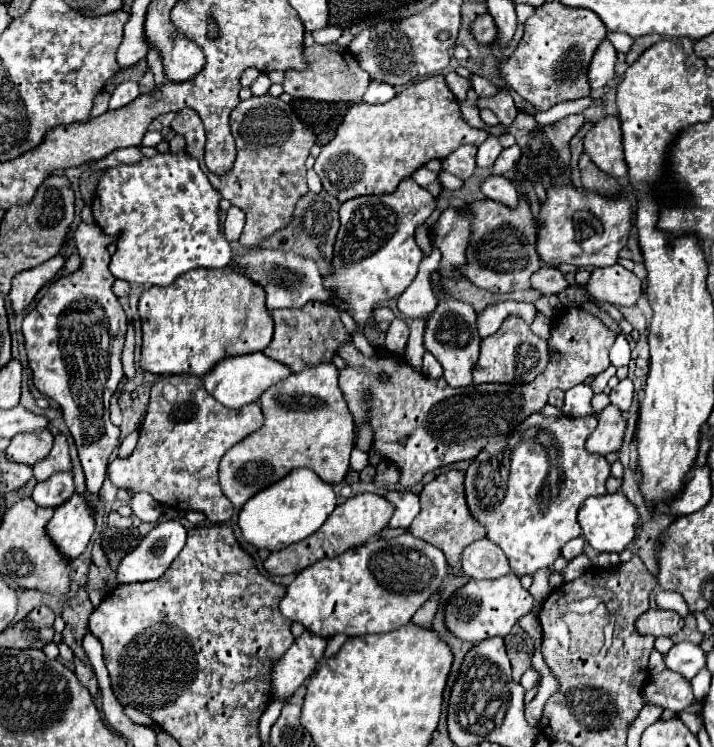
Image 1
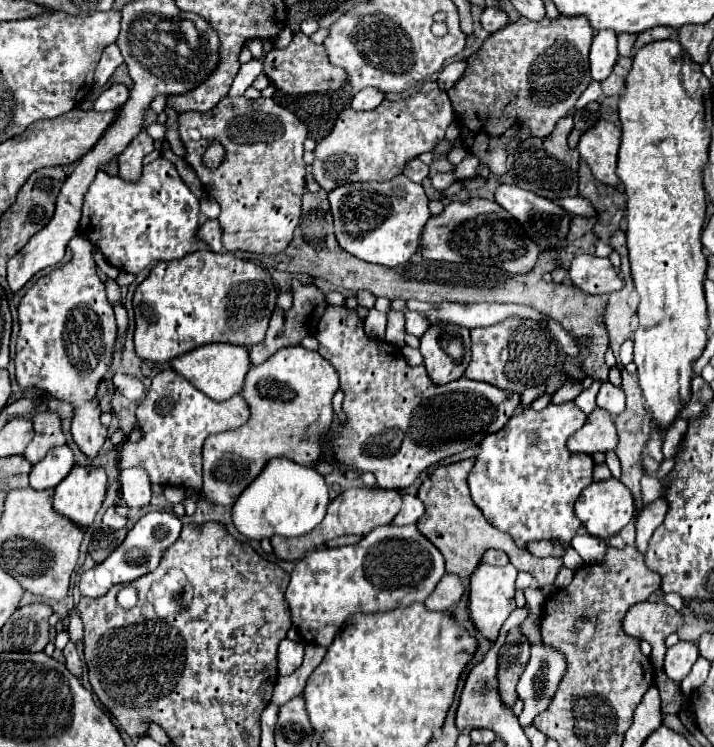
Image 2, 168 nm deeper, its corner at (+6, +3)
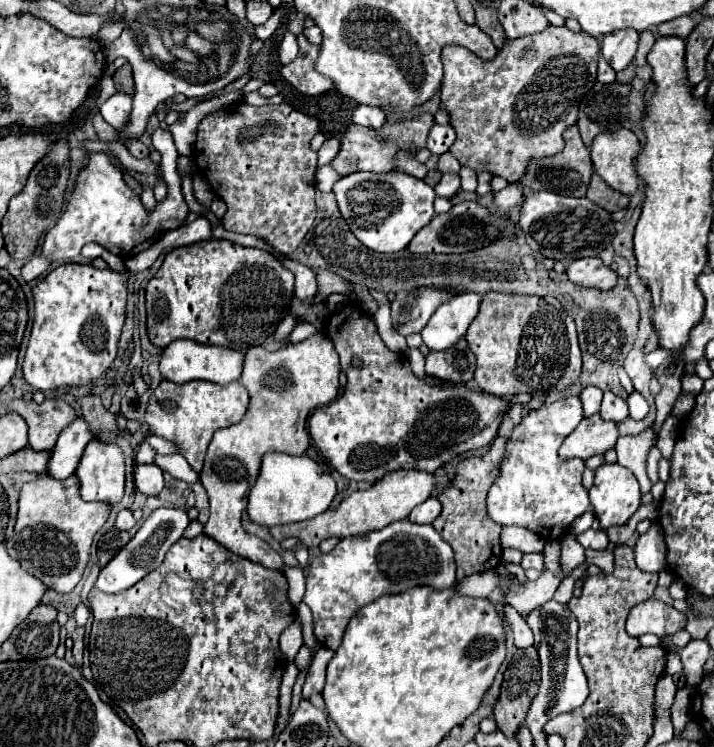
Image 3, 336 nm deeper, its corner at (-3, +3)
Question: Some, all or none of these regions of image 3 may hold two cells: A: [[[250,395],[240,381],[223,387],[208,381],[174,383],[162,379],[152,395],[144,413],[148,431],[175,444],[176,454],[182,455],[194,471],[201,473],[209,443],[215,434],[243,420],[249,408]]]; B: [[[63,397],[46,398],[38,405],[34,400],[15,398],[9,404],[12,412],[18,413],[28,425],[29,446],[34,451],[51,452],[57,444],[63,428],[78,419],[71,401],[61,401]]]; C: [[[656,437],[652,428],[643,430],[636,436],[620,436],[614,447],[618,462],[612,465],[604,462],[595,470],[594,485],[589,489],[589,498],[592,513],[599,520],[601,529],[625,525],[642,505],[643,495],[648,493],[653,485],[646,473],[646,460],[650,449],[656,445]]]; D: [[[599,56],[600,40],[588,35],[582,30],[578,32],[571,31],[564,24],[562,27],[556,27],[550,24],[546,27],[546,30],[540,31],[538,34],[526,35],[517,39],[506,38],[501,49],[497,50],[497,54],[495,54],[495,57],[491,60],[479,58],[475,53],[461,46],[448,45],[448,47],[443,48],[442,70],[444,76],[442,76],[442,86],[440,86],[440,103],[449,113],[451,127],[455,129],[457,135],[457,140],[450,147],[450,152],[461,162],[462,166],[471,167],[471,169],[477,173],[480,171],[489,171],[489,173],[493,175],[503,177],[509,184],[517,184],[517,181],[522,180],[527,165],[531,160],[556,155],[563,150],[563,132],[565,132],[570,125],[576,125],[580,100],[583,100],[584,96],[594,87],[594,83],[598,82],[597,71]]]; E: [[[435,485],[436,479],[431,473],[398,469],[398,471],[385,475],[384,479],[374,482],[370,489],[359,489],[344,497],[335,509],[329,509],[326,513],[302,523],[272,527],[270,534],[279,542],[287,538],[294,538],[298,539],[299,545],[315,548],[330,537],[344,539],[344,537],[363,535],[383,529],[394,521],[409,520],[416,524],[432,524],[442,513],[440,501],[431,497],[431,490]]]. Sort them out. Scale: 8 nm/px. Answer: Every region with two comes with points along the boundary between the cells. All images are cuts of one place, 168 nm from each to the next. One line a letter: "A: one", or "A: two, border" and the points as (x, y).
A: one
B: one
C: two, border (618, 462), (636, 478), (639, 490), (643, 494)
D: one
E: two, border (430, 496), (420, 502), (410, 512), (407, 516), (408, 519)

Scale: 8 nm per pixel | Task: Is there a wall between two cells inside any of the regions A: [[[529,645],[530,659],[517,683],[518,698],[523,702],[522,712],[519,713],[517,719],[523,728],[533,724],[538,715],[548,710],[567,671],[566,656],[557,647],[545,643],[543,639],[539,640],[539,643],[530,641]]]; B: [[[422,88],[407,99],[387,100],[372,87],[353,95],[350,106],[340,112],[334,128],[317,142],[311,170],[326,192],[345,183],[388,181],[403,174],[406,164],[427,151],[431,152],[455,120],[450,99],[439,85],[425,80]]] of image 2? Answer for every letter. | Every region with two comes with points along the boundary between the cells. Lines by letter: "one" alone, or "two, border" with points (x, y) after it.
A: one
B: two, border (385, 98), (371, 110), (349, 108)

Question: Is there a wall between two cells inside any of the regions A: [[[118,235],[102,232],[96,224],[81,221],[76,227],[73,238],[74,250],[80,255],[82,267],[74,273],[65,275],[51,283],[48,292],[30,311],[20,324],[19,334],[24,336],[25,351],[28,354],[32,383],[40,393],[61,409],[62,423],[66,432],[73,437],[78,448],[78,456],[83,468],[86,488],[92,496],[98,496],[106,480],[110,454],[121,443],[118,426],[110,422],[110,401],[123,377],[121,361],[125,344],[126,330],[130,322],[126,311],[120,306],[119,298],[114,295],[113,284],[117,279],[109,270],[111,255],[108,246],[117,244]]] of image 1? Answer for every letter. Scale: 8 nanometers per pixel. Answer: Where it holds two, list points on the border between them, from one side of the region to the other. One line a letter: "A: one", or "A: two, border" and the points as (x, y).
A: one

